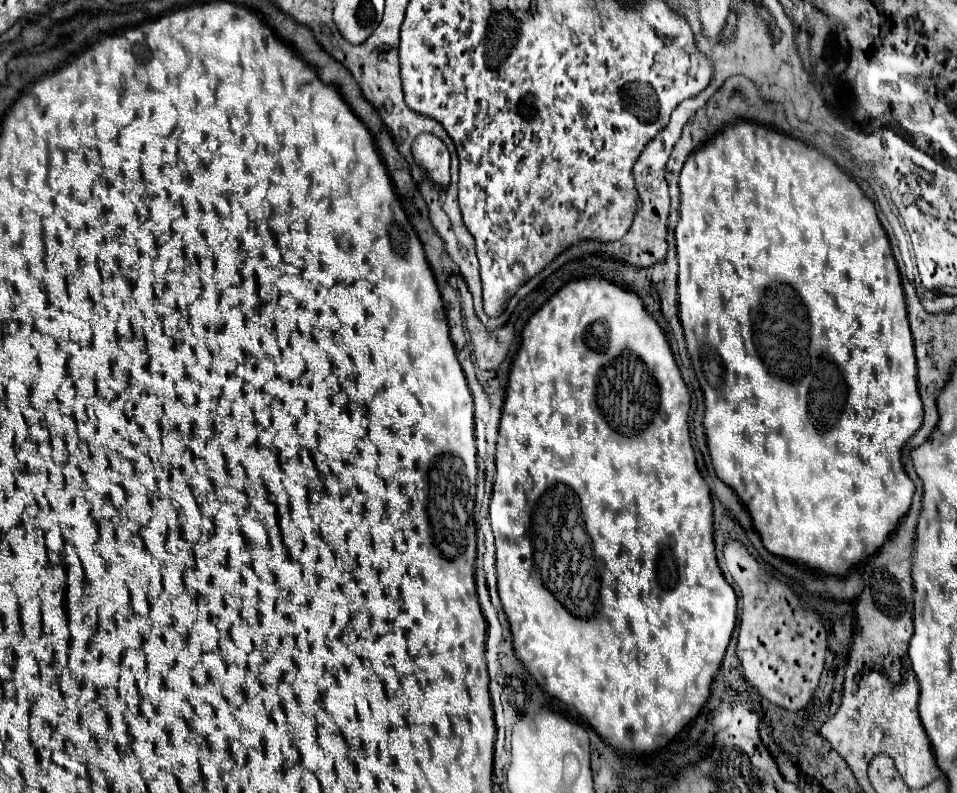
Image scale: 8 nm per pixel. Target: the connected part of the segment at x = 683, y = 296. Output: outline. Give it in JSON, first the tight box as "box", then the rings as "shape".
{"box":[676,122,922,576],"shape":[[[736,122],[732,126],[726,126],[714,140],[710,140],[708,144],[704,144],[702,148],[698,148],[696,152],[692,152],[688,156],[688,160],[684,162],[684,168],[680,172],[680,192],[682,192],[682,202],[680,202],[680,222],[676,228],[676,248],[678,248],[678,262],[680,262],[680,274],[678,274],[678,316],[684,328],[684,336],[686,336],[686,346],[688,346],[688,354],[692,358],[694,364],[694,372],[698,376],[700,388],[704,392],[704,432],[706,432],[706,442],[708,442],[708,450],[710,450],[710,458],[714,464],[714,470],[718,474],[718,478],[728,484],[740,498],[740,502],[746,506],[752,522],[754,522],[754,530],[760,534],[762,544],[768,552],[772,552],[778,558],[790,560],[798,566],[806,566],[812,570],[818,570],[826,576],[846,576],[850,569],[855,568],[858,564],[865,562],[874,556],[880,546],[890,538],[890,534],[896,530],[898,522],[906,516],[906,512],[910,510],[912,504],[912,494],[914,494],[914,484],[908,478],[904,466],[902,466],[902,448],[908,442],[908,438],[920,428],[922,424],[922,400],[920,400],[920,392],[918,392],[918,382],[916,382],[916,360],[914,360],[914,342],[912,342],[912,334],[910,334],[910,326],[908,326],[908,312],[906,312],[906,302],[904,302],[904,290],[900,284],[900,274],[898,274],[898,266],[896,260],[892,256],[892,248],[890,242],[886,238],[886,232],[876,216],[876,208],[872,204],[870,198],[866,198],[866,194],[858,188],[858,184],[844,174],[832,158],[820,154],[816,148],[790,138],[782,132],[764,128],[764,126],[756,126],[752,122]]]}

